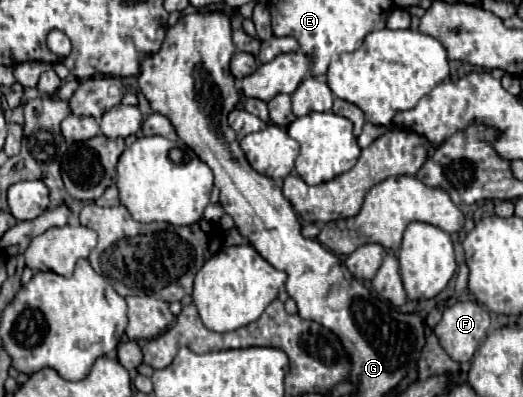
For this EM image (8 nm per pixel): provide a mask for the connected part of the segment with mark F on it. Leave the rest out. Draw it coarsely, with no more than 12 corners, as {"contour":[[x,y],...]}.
{"contour":[[472,300],[448,306],[434,328],[458,364],[488,336],[488,310]]}

